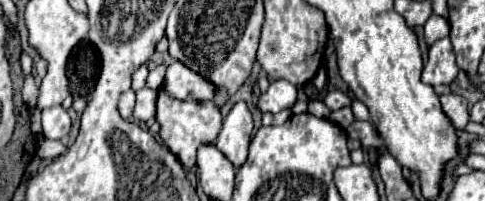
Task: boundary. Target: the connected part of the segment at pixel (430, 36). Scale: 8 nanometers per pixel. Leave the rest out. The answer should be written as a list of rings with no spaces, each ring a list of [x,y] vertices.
[[[430,16],[428,22],[424,24],[424,40],[428,46],[432,46],[436,40],[448,36],[448,32],[450,32],[450,26],[440,16]]]

